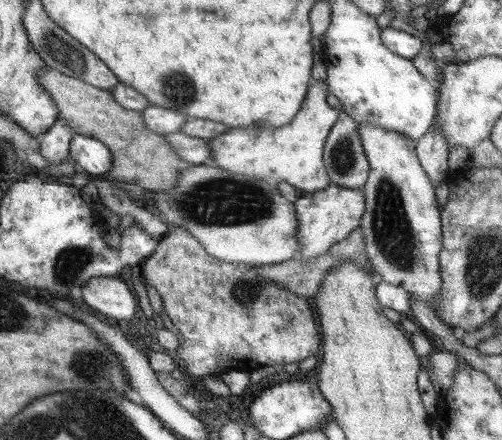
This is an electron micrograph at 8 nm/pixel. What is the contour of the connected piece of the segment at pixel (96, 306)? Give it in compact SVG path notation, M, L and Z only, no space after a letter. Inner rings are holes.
M95 277L79 291L79 301L93 313L114 319L132 319L138 311L132 289L114 277Z

